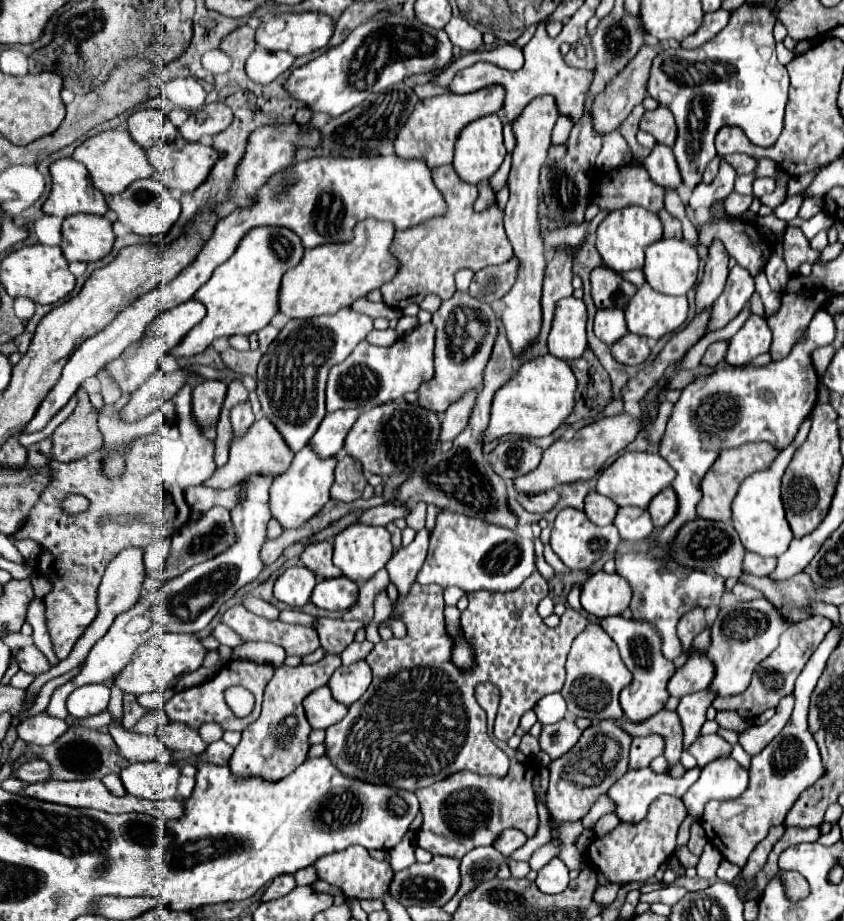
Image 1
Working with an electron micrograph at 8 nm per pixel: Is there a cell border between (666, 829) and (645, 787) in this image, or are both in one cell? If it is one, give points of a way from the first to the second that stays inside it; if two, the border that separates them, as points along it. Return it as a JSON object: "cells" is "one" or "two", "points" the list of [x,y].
{"cells":"two","points":[[621,822],[639,823],[640,821],[642,821],[642,819],[646,817],[650,805],[660,795],[666,794],[671,795],[672,797],[681,798]]}

